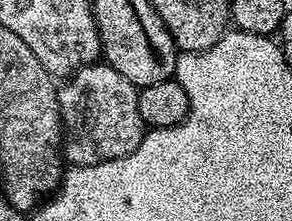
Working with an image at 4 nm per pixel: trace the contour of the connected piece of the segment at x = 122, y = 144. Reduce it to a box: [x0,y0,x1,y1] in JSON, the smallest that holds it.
[58,63,147,166]

